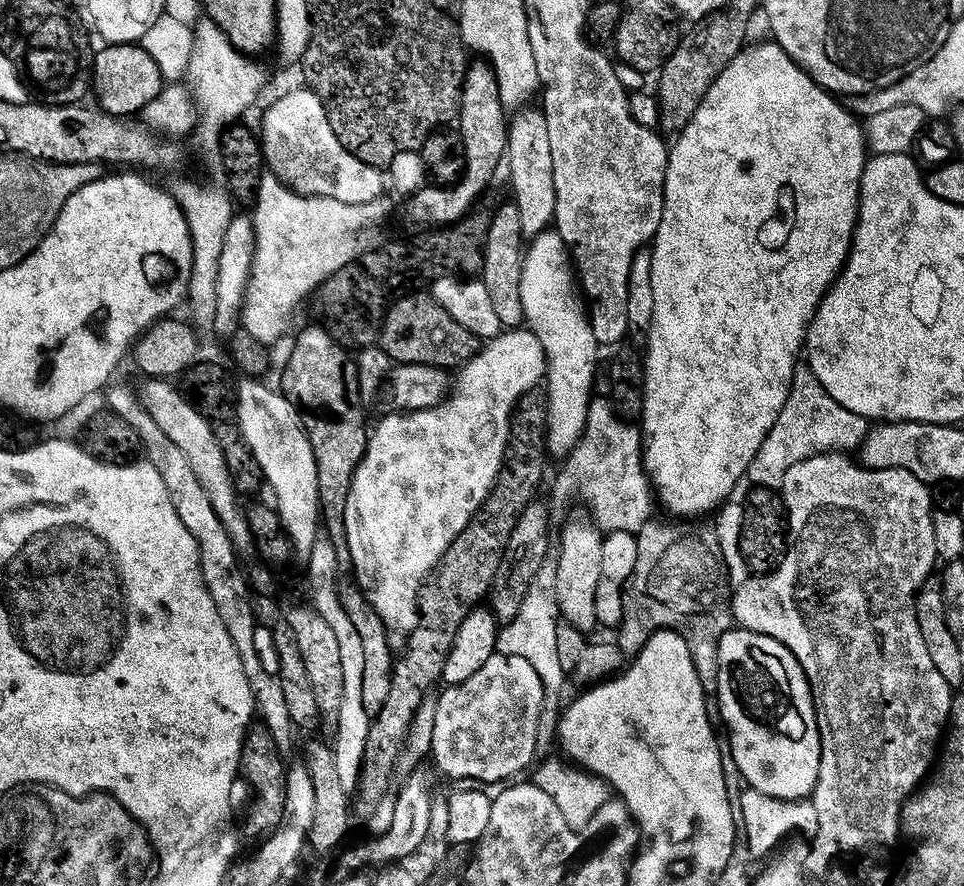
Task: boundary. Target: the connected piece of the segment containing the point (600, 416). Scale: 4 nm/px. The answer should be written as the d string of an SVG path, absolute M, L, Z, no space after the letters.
M596 394L589 399L584 429L564 462L560 480L565 490L577 492L588 503L592 511L590 519L601 533L626 531L635 534L653 515L654 489L644 471L642 433L639 427L618 415L607 395Z

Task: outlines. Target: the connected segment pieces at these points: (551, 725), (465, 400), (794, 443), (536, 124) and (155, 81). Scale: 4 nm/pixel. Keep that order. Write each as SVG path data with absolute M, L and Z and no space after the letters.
M545 566L536 575L536 582L530 586L526 598L522 602L522 610L510 621L507 621L499 629L496 646L505 656L517 655L526 658L538 678L542 682L544 691L544 708L541 717L538 718L536 750L540 754L551 753L558 740L558 725L562 711L562 700L560 704L560 691L564 688L566 673L558 662L555 649L555 626L558 621L558 605L556 603L556 585L554 583L554 572L551 567Z
M521 326L511 330L501 331L500 335L493 336L481 347L480 351L475 352L471 358L460 365L451 381L451 389L440 403L428 409L418 409L403 414L388 414L376 424L376 429L371 429L368 445L364 451L364 456L358 462L354 470L352 479L352 494L350 497L350 508L360 519L360 532L364 535L364 540L368 543L368 552L372 555L372 560L376 563L376 596L374 592L374 603L376 613L382 618L382 622L388 631L388 644L394 650L399 650L408 643L408 636L414 630L416 617L418 615L418 601L420 593L426 581L433 575L434 569L444 557L444 551L454 542L466 525L472 521L472 517L480 511L486 499L492 492L492 487L496 484L496 476L500 472L500 467L504 464L504 451L508 449L508 427L512 425L512 411L516 408L516 403L522 398L522 394L533 391L536 384L545 379L548 371L548 359L542 350L542 342L527 327Z
M797 363L792 371L792 385L782 406L782 414L774 418L774 426L770 426L762 446L758 446L752 466L746 473L747 479L752 479L751 483L757 488L783 489L786 470L790 470L790 466L824 452L844 454L857 449L869 427L866 417L846 410L846 406L834 402L834 398L826 394L822 382L818 382L807 363Z
M519 109L513 120L509 121L506 165L510 170L510 182L514 190L512 202L519 212L522 223L521 235L531 238L547 231L553 223L556 213L556 195L554 194L553 155L550 154L549 131L541 109Z
M105 43L100 53L95 53L90 64L92 90L98 98L101 111L112 116L126 118L141 113L146 105L151 104L161 91L164 79L154 56L147 47L139 43Z

